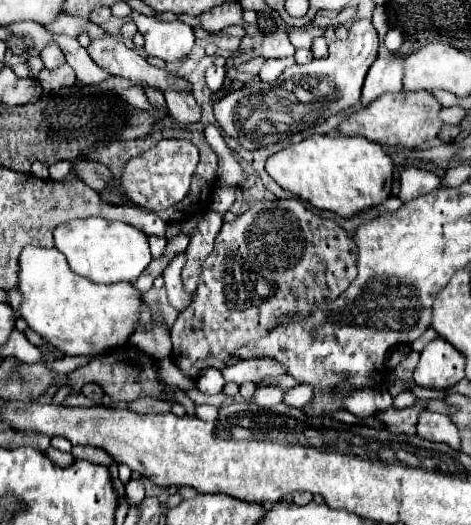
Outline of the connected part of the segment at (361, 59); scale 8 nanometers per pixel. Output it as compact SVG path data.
M354 20L348 28L348 40L336 40L328 48L328 58L286 68L274 84L256 80L240 90L234 90L214 100L214 116L222 130L236 138L246 150L262 148L274 142L276 136L296 134L330 118L332 114L346 110L360 100L362 82L376 60L378 34L372 20Z

